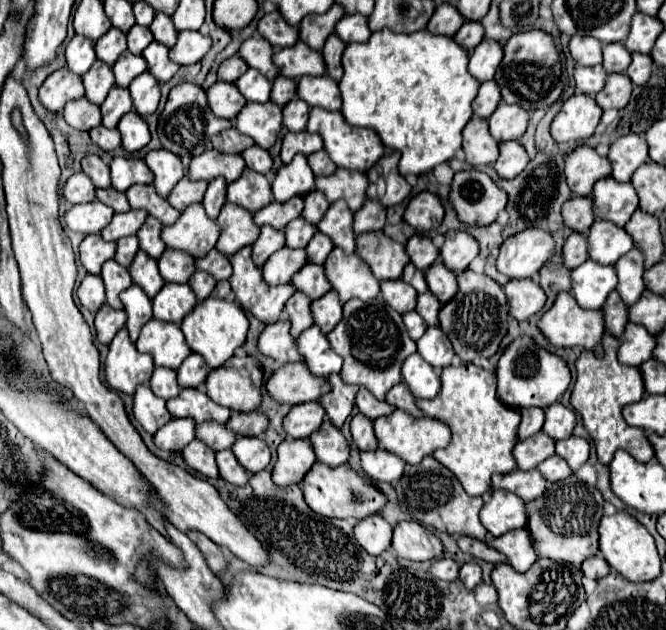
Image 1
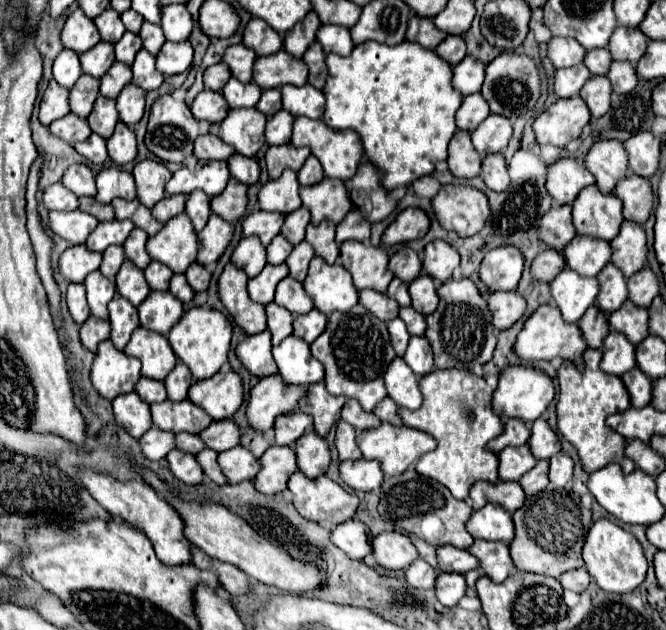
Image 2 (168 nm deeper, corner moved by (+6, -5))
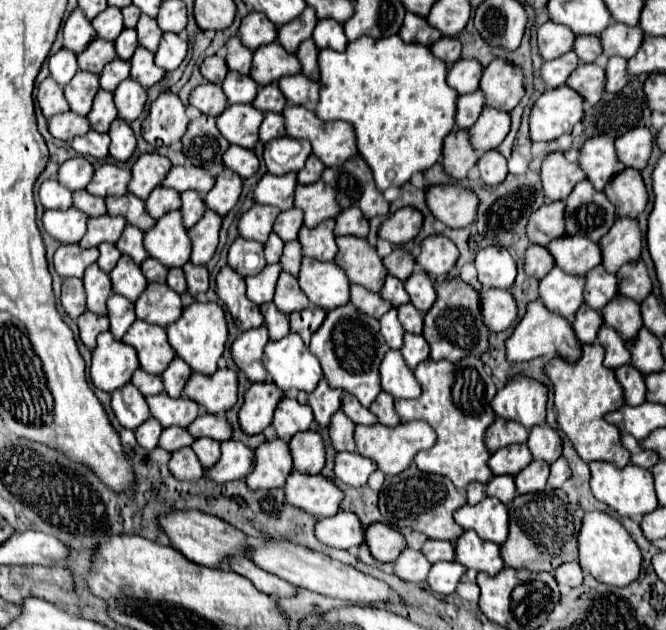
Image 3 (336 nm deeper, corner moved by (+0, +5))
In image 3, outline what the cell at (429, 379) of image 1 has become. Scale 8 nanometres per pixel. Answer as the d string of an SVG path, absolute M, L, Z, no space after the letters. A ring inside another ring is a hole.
M388 350L380 366L380 386L392 398L418 398L420 384L398 350Z

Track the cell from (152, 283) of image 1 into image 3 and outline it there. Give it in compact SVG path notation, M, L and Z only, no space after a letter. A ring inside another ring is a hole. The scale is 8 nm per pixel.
M126 256L118 260L114 270L110 272L110 280L112 280L112 292L128 298L130 302L136 302L148 284L148 280L140 272L140 266L136 266L132 258Z

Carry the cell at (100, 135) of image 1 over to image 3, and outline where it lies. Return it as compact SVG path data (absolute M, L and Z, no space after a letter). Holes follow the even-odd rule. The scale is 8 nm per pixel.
M90 130L86 136L80 136L80 138L72 140L72 148L80 156L106 158L108 156L108 146L110 146L108 134L100 134L100 132L94 132L94 130Z

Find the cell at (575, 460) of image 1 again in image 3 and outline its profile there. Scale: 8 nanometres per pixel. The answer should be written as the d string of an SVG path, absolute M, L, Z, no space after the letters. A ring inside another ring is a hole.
M558 458L554 462L554 466L550 466L550 468L552 470L550 470L550 476L548 476L548 484L552 488L560 488L570 478L570 466L568 466L568 462L564 458Z

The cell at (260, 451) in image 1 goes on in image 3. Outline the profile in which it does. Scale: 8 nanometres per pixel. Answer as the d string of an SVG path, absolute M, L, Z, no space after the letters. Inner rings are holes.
M226 440L222 442L220 462L216 462L214 468L204 470L204 474L216 484L226 484L230 480L246 478L252 472L252 468L254 468L254 452L242 442Z

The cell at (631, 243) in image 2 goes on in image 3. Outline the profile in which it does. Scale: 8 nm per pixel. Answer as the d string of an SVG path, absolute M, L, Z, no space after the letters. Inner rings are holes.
M618 218L608 234L602 236L598 242L602 252L602 266L616 274L616 270L626 264L640 258L642 250L642 234L638 228L638 222L632 218Z

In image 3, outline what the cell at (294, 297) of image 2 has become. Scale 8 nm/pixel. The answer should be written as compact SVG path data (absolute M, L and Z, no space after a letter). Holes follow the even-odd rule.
M288 272L280 274L276 294L274 294L274 304L284 314L292 314L296 310L308 308L308 298L302 294L298 280L292 274Z

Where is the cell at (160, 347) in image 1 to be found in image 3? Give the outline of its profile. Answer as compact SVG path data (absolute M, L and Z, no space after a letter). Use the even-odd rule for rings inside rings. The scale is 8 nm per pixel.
M136 320L124 334L122 342L130 344L138 352L138 362L144 372L162 374L170 360L176 356L168 344L166 330L142 320Z

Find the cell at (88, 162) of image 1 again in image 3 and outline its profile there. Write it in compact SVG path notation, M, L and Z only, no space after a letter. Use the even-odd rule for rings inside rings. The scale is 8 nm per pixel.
M78 156L78 158L70 158L66 160L60 170L58 170L58 182L62 182L62 186L66 186L68 190L82 190L86 188L86 184L92 180L92 174L94 174L94 168L92 164Z

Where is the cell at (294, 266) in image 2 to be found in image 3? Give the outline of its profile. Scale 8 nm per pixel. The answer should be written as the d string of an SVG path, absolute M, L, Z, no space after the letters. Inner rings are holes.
M294 240L294 242L288 242L284 246L284 254L280 258L280 264L282 264L282 270L290 272L292 276L298 274L300 270L300 260L302 260L302 254L300 254L300 242Z

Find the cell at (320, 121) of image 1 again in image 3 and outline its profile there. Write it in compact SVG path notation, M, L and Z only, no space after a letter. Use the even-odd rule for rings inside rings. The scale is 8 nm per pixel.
M286 106L282 110L286 136L306 138L312 144L312 154L324 166L340 166L356 152L356 136L348 122L322 122L304 106Z

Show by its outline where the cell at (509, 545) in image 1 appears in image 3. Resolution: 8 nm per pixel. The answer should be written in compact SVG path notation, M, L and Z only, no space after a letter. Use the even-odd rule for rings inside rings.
M464 530L454 544L454 562L460 562L468 570L486 572L490 576L504 568L500 558L500 546L494 542L484 542L474 534L474 530Z

